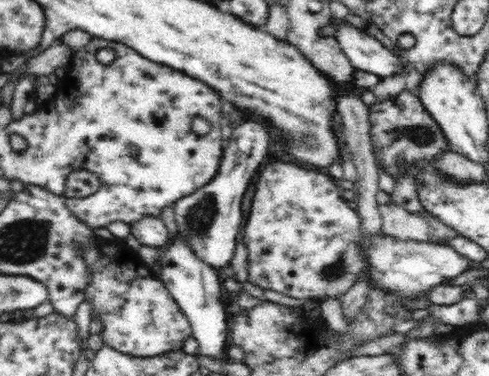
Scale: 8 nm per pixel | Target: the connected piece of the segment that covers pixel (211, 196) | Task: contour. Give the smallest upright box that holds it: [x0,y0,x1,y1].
[174,118,269,270]

